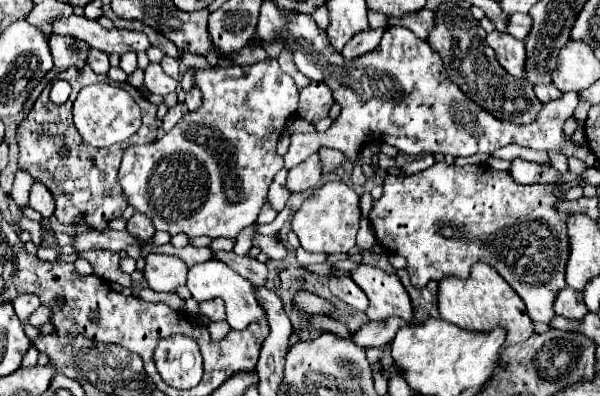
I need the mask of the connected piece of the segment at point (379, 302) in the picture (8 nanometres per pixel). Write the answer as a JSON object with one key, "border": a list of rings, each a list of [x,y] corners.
{"border":[[[361,264],[351,272],[351,278],[369,298],[369,308],[365,310],[369,320],[385,320],[389,316],[399,316],[407,324],[415,320],[411,298],[407,296],[399,276],[389,276],[379,268]]]}

